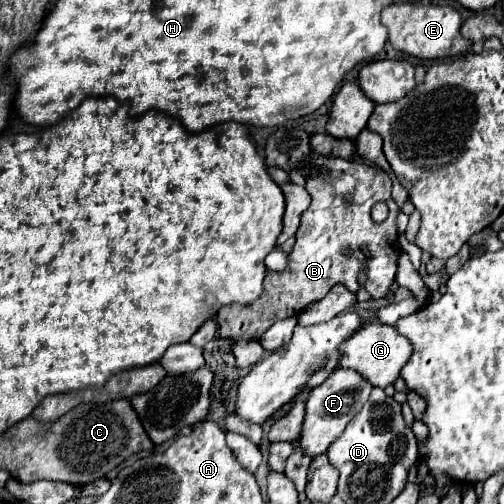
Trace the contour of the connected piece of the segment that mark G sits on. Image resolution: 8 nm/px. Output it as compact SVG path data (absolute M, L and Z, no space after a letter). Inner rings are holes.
M366 323L352 337L348 337L340 345L340 361L338 367L342 369L354 369L360 373L370 385L374 387L388 387L398 377L400 369L410 357L410 343L396 333L394 327L382 325L382 323Z

